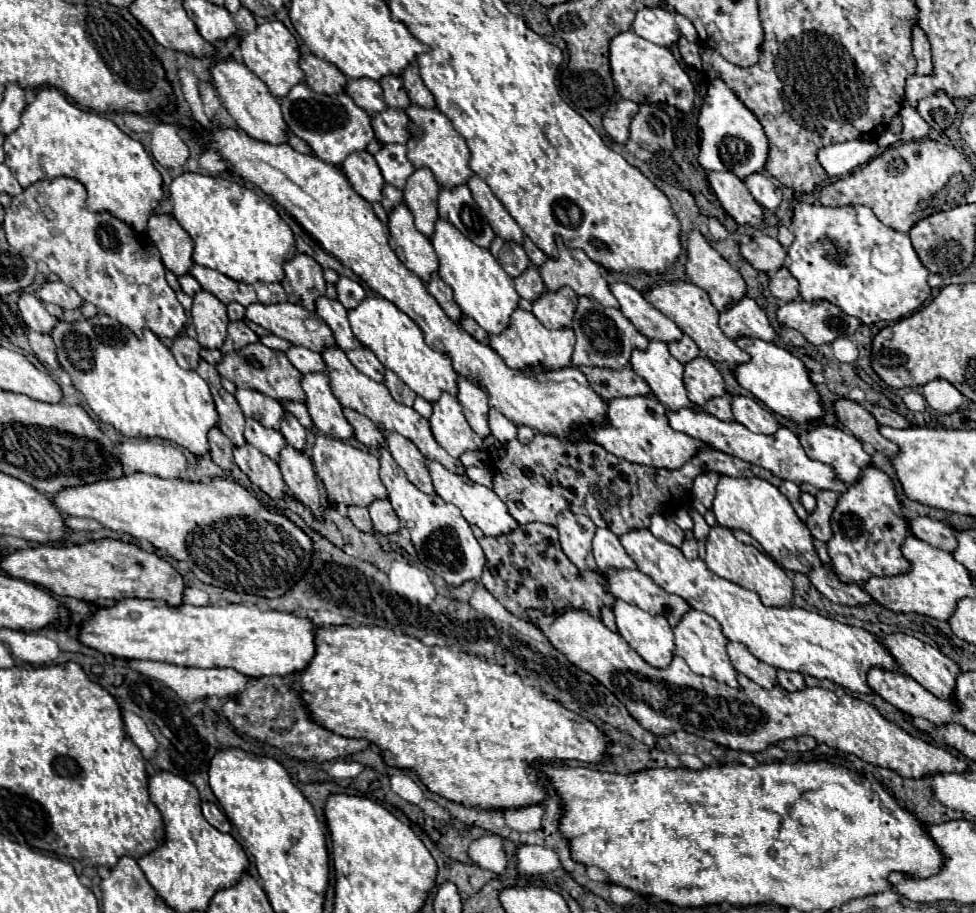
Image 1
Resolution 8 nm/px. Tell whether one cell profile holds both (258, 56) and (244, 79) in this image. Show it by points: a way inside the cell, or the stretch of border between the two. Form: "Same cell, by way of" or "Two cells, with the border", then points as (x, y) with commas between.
Two cells, with the border (239, 59), (279, 99)

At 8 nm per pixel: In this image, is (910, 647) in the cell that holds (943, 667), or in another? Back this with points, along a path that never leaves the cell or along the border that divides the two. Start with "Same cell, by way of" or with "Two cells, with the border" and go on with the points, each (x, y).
Same cell, by way of (926, 660)

